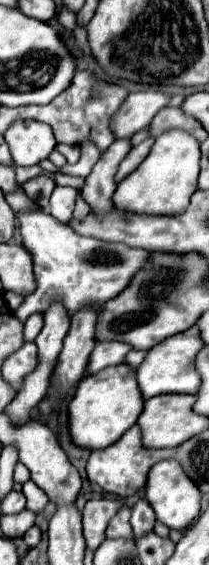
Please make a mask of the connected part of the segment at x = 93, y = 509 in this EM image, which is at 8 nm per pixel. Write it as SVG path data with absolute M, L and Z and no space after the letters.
M92 499L84 505L84 539L86 539L86 547L90 549L98 549L98 545L104 541L104 531L108 521L118 513L118 509L124 507L122 499Z

